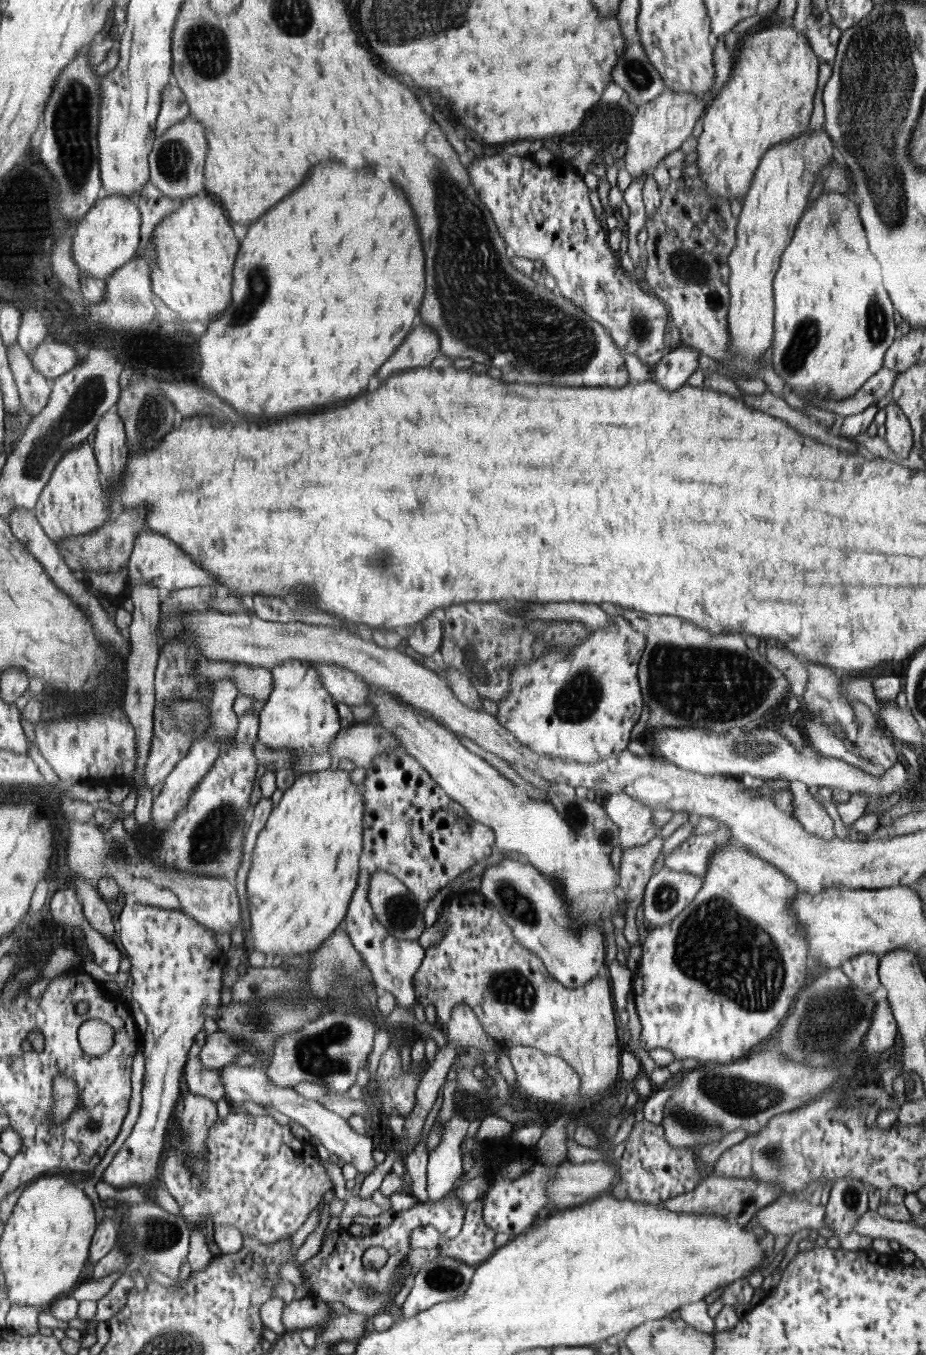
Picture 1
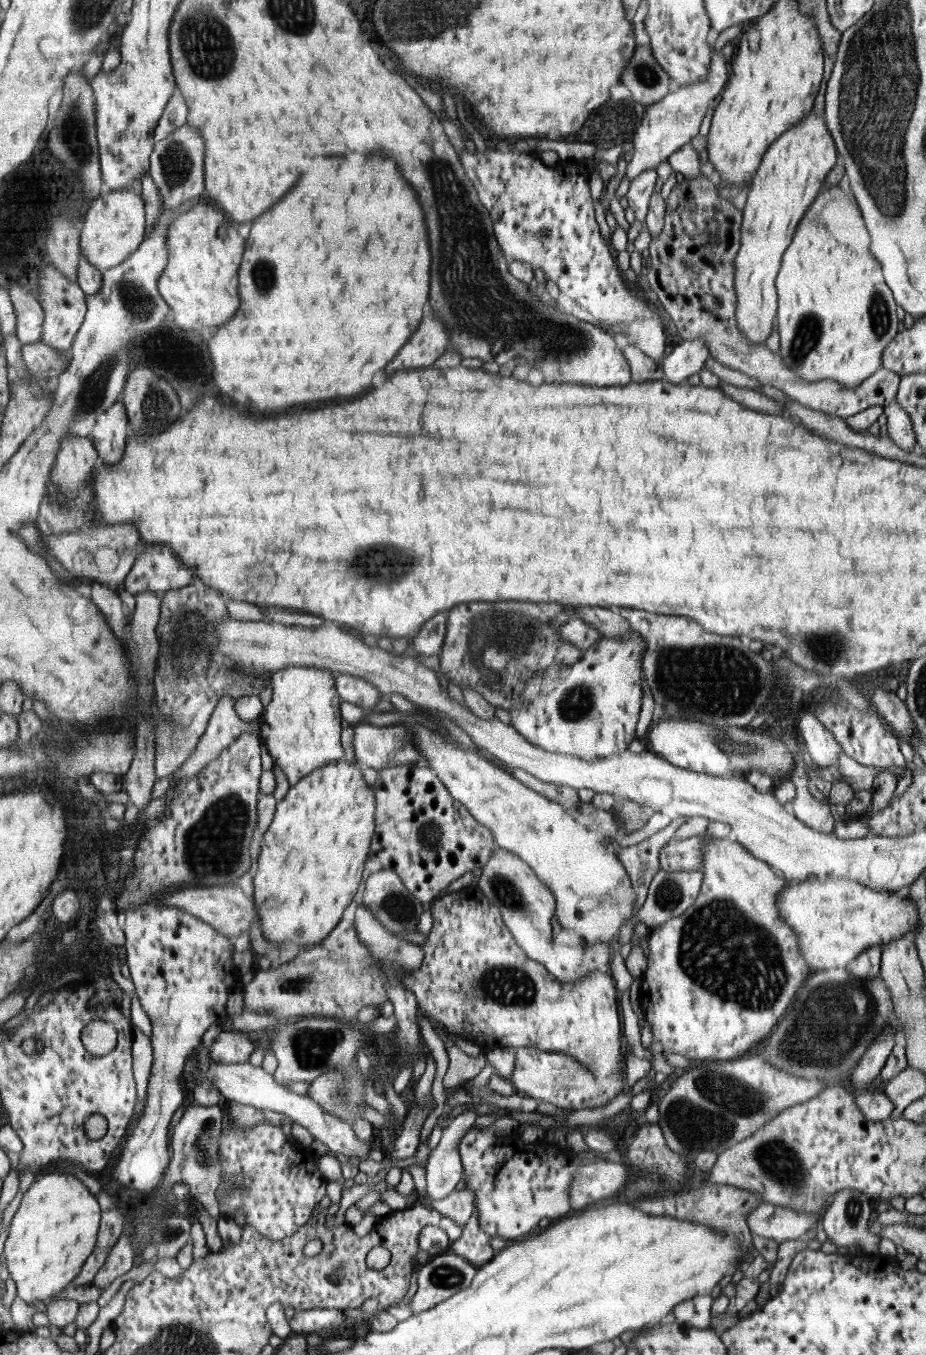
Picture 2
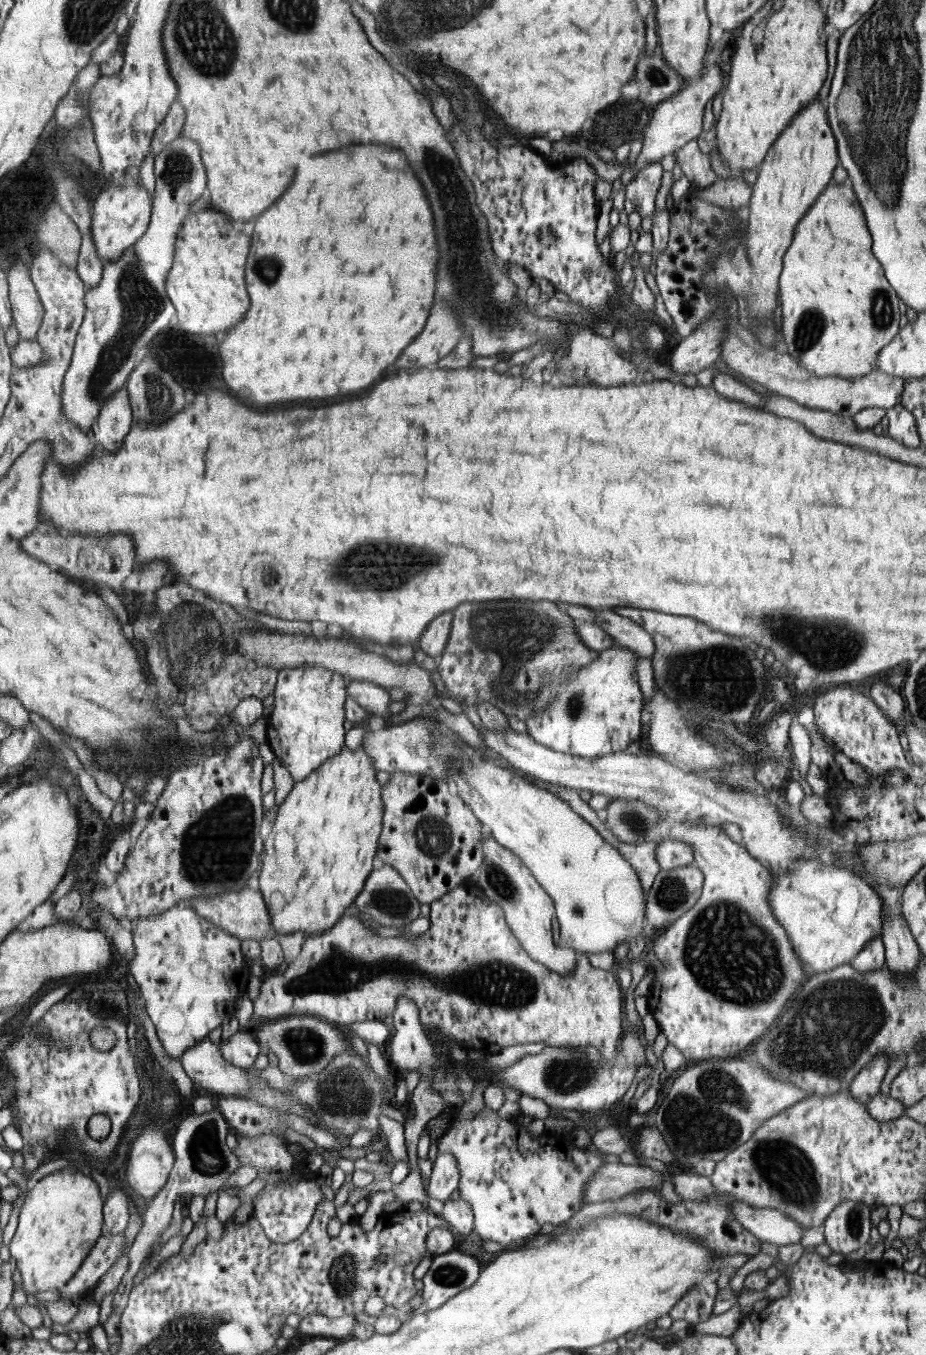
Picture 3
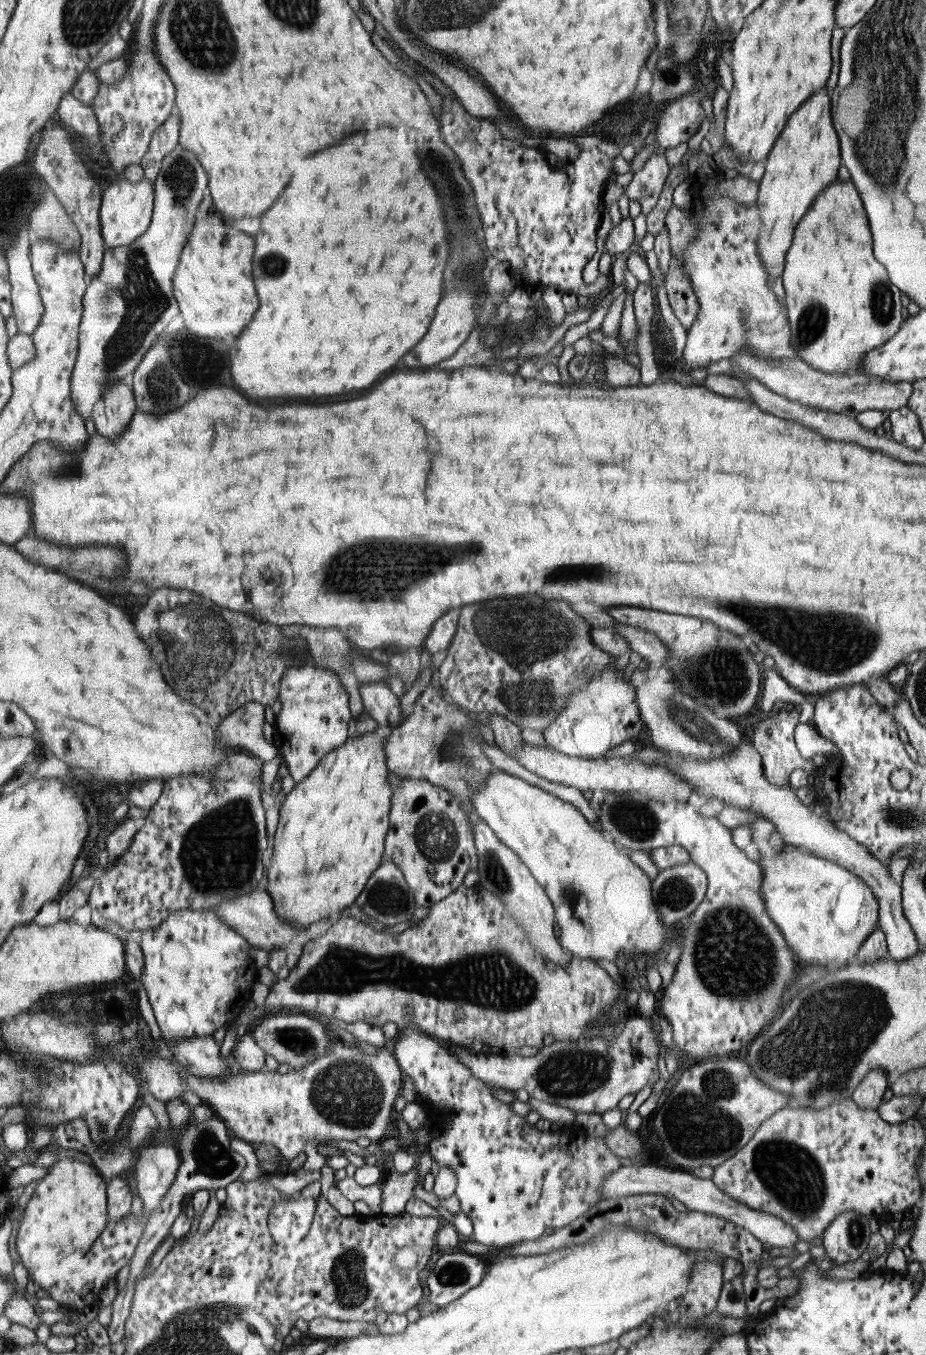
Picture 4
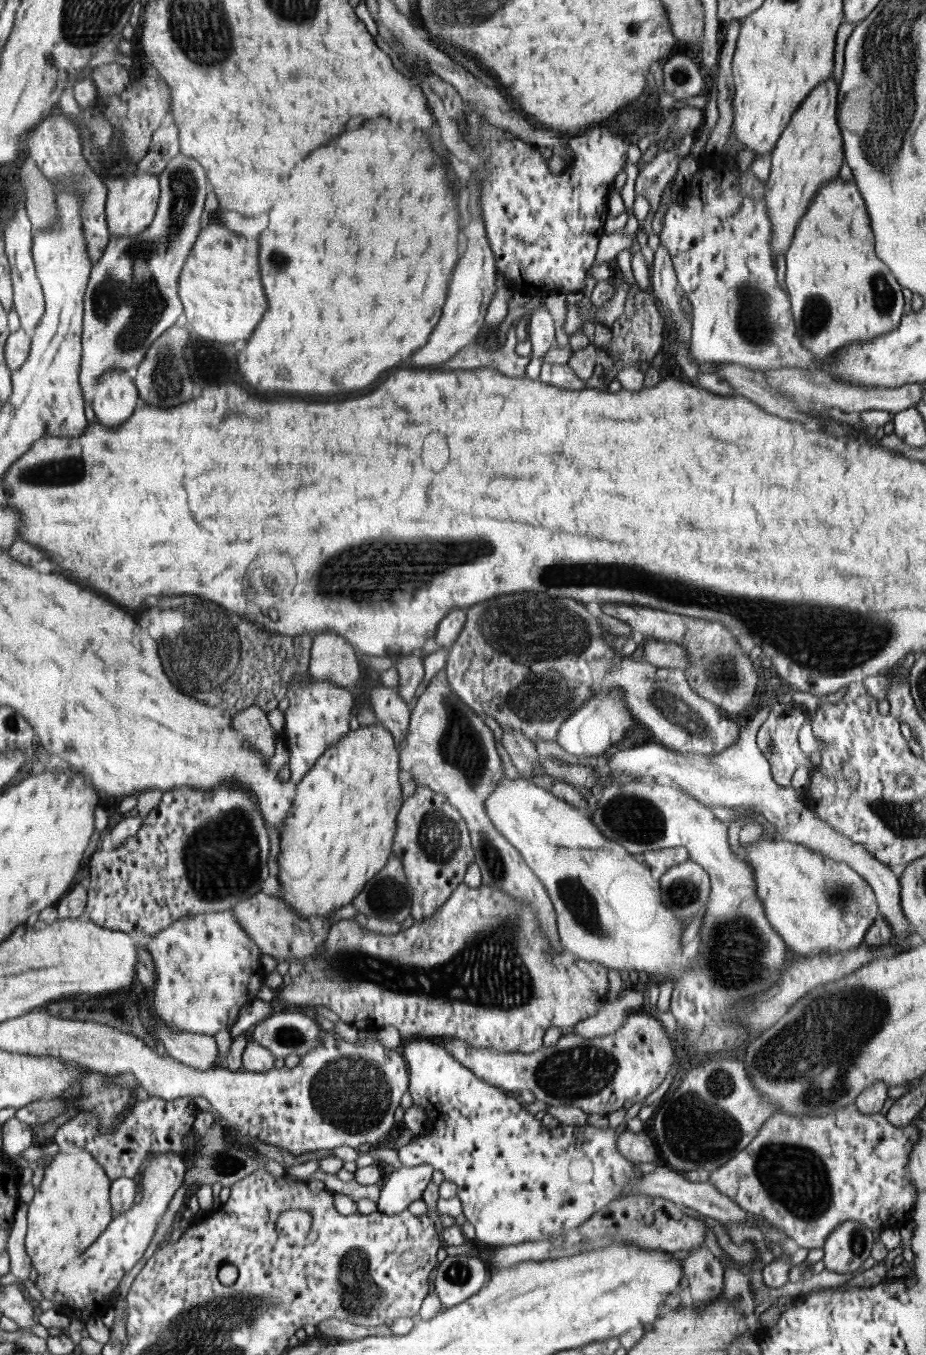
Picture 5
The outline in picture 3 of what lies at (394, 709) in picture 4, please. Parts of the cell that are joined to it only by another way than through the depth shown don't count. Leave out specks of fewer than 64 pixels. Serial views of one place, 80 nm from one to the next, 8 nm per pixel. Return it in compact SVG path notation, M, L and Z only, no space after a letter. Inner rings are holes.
M352 679L348 685L348 696L376 717L389 718L392 715L388 709L391 702L389 690L380 685Z

